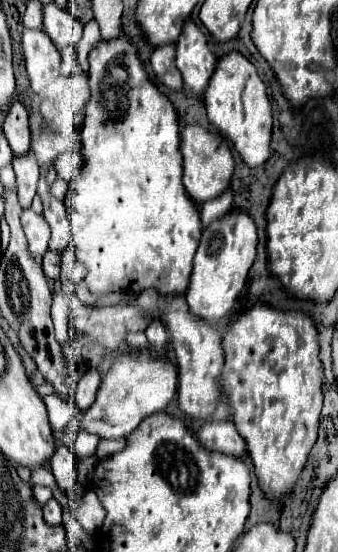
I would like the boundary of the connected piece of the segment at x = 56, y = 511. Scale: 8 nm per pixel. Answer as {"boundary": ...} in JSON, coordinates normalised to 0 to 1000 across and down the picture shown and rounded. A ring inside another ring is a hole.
{"boundary":[[[148,904],[142,911],[130,911],[124,922],[130,922],[130,940],[142,951],[154,951],[154,955],[189,951],[189,926],[166,904]]]}

